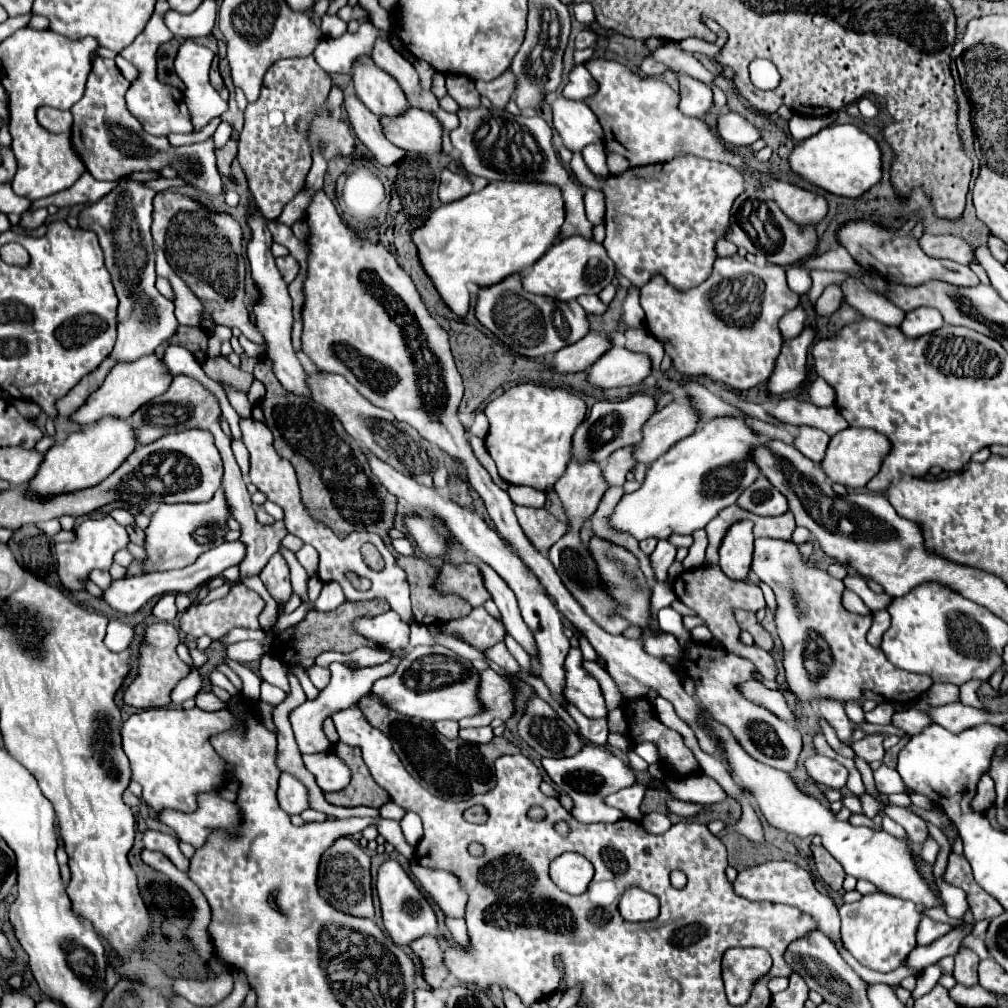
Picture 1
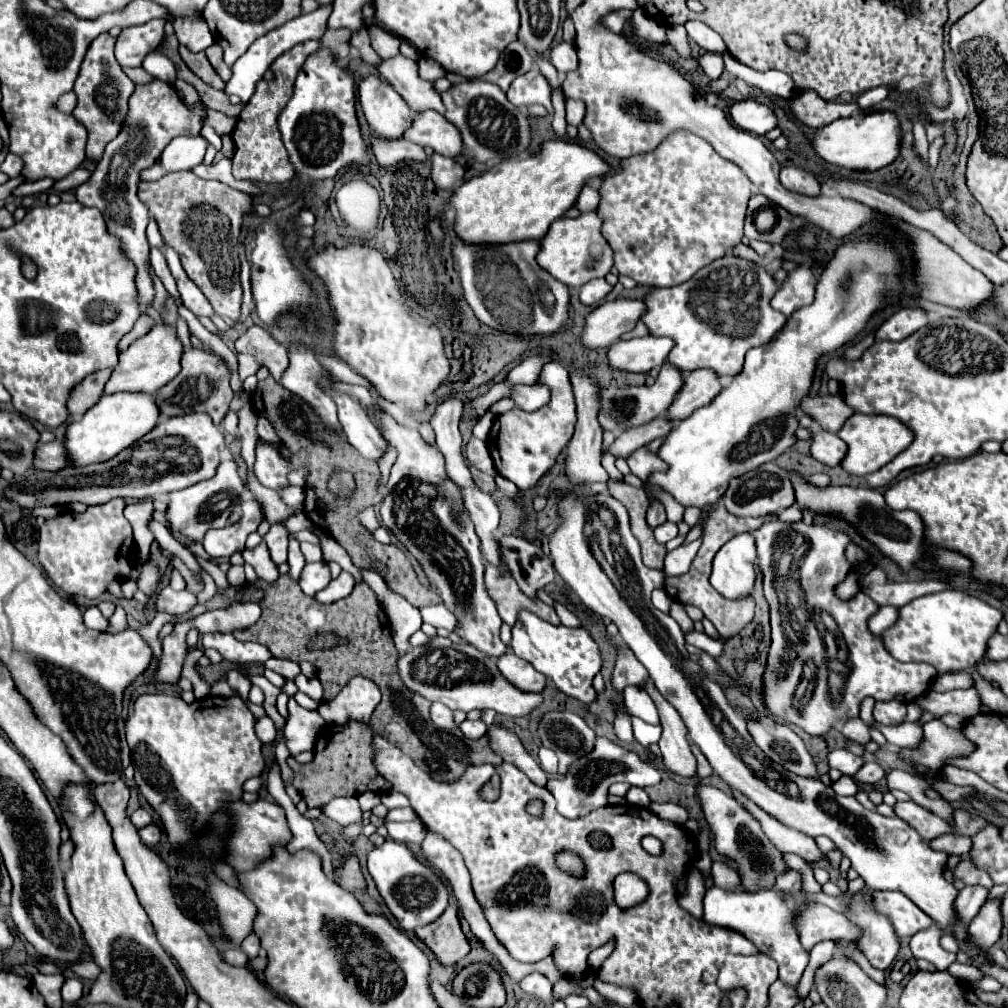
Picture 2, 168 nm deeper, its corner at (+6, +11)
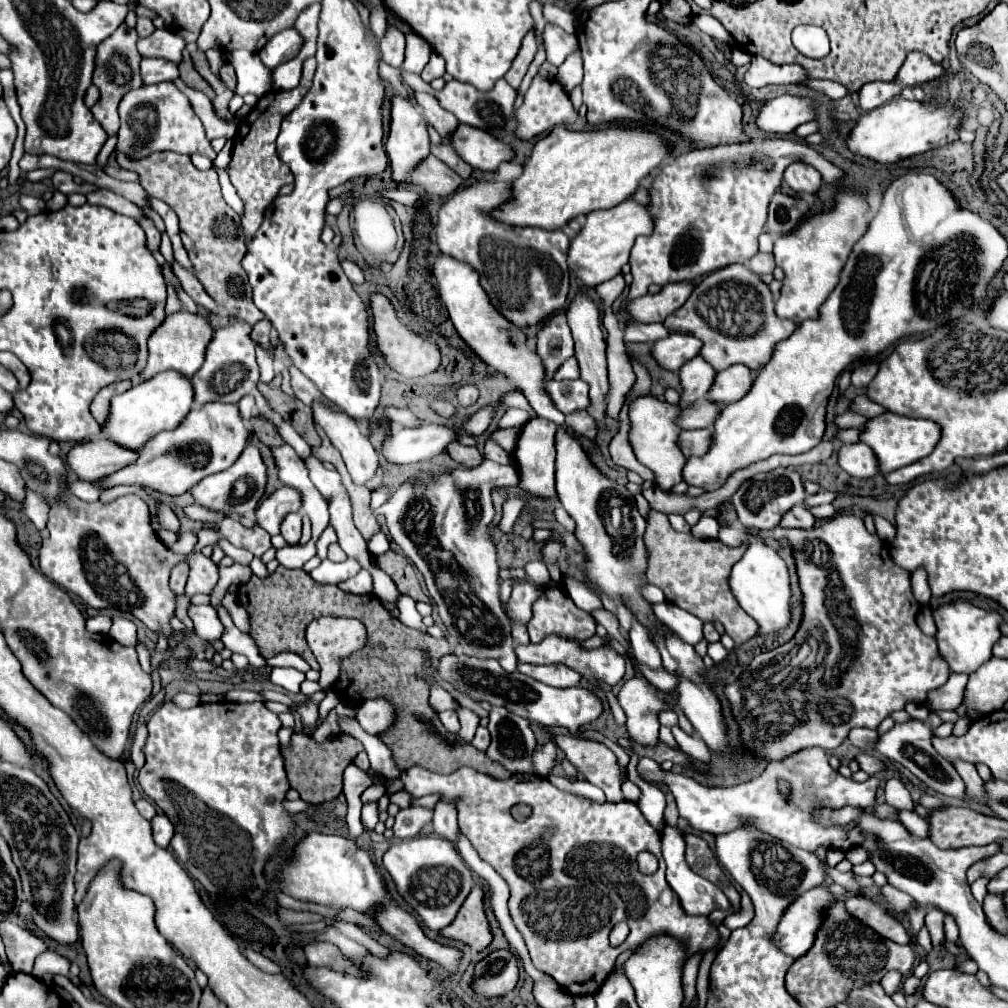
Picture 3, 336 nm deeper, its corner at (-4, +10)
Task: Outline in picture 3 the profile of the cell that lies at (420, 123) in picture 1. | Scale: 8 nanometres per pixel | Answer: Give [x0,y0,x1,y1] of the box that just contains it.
[450,124,516,172]

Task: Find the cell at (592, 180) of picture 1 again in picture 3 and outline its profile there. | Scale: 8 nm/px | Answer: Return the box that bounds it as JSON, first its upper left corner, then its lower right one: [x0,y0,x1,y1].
[556,52,582,92]

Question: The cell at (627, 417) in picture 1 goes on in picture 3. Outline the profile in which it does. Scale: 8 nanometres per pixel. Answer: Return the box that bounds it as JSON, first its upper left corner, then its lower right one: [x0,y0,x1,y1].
[680,356,716,404]

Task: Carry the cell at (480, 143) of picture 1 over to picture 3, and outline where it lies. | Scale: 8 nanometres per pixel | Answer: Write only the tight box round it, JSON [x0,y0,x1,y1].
[402,70,516,138]

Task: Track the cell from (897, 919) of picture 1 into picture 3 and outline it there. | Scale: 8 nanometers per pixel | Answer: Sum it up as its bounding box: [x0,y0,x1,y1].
[882,972,902,994]

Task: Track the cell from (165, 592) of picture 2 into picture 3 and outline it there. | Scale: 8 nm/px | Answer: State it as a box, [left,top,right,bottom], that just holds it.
[190,606,224,642]

